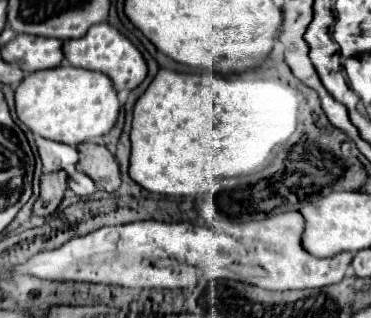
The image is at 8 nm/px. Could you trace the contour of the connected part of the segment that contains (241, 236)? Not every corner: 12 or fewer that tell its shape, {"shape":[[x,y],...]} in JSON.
{"shape":[[304,216],[222,232],[106,226],[16,272],[126,288],[238,278],[266,290],[340,282],[354,254],[310,256]]}

